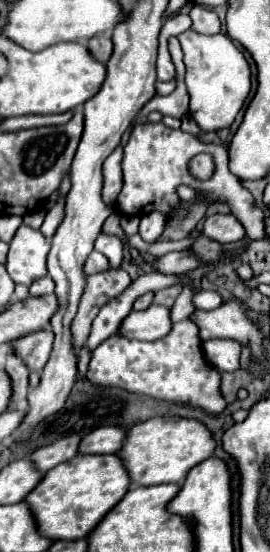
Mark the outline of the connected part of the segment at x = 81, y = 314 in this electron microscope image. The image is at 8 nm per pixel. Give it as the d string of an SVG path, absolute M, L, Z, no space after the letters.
M123 268L87 276L79 312L77 312L77 316L73 320L73 328L71 328L75 350L79 350L83 346L83 342L87 340L87 336L91 332L91 322L97 316L97 312L101 310L101 306L107 300L111 300L113 296L117 296L119 292L123 292L129 286L129 282L131 282L131 278Z

